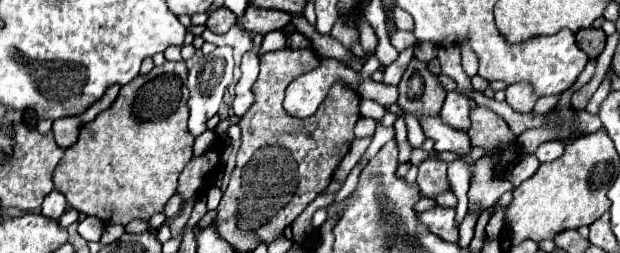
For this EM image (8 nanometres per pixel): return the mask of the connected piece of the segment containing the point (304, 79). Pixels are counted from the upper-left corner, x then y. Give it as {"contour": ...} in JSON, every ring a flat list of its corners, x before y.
{"contour":[[321,60,321,66,297,76,285,90,283,108,295,118,307,118,317,112,319,104,325,100,327,90,335,80,343,80,347,86,357,88,355,70,337,62]]}

